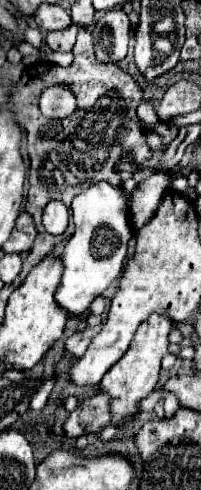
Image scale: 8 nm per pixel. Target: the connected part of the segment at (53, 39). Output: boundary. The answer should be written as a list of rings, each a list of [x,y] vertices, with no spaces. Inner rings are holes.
[[[71,24],[67,30],[57,30],[57,32],[49,32],[45,36],[45,44],[53,50],[53,52],[71,52],[77,32],[81,30],[81,26]]]

